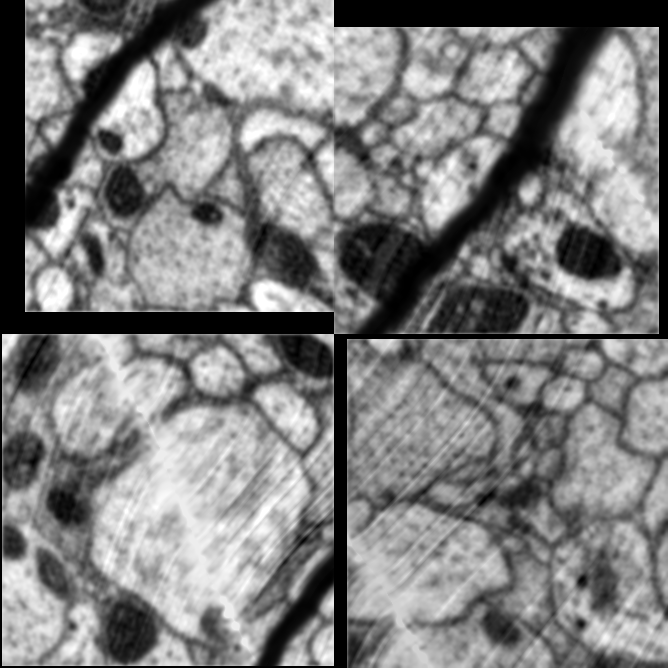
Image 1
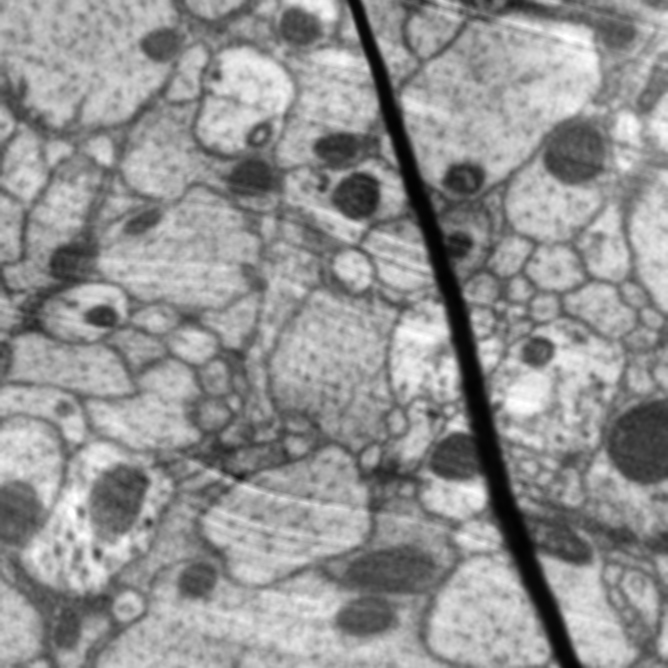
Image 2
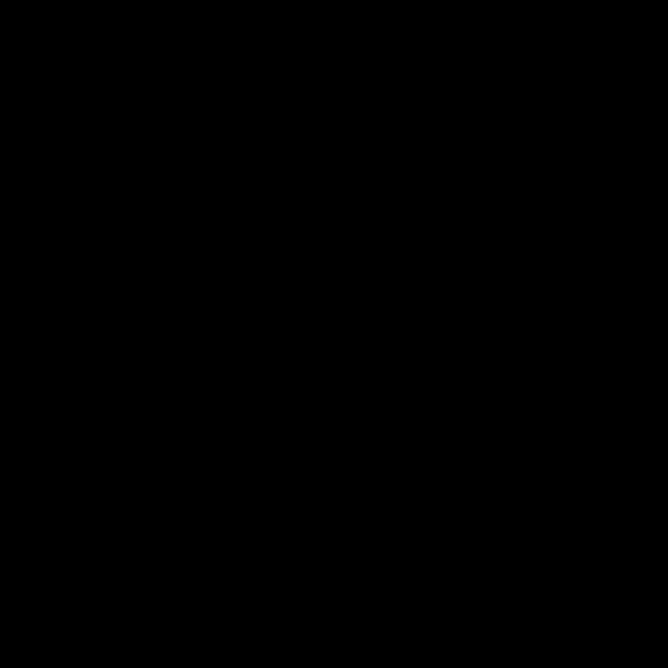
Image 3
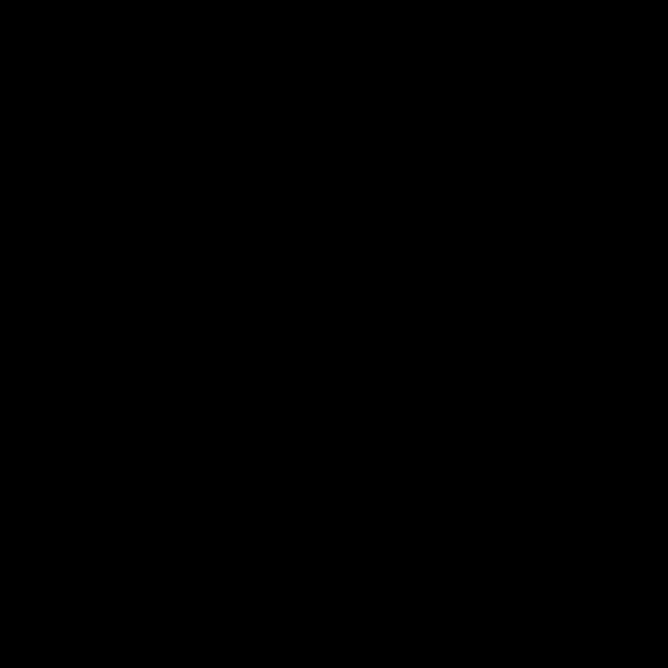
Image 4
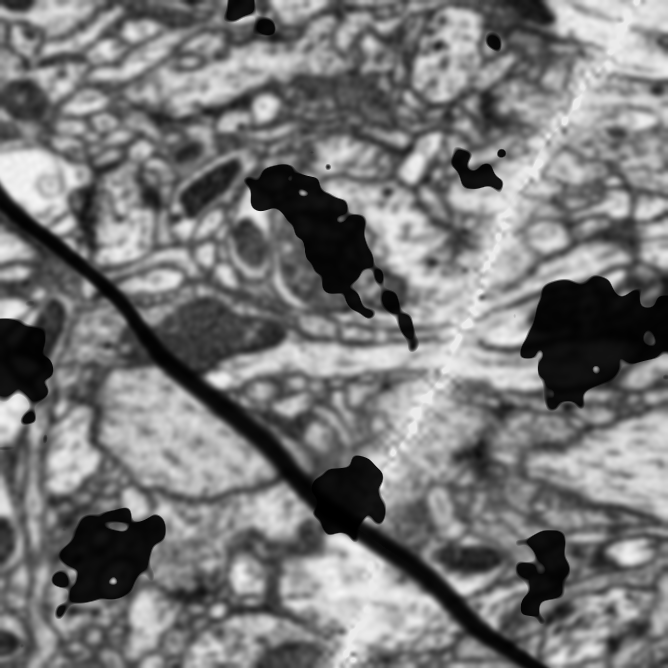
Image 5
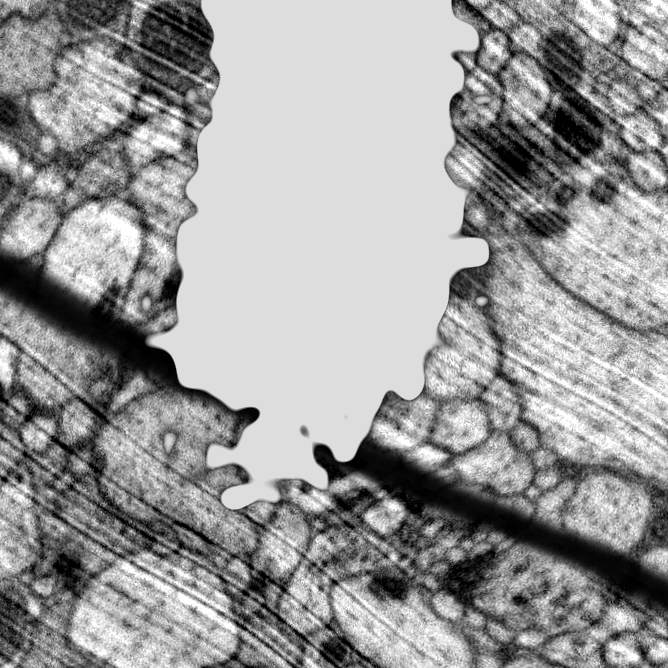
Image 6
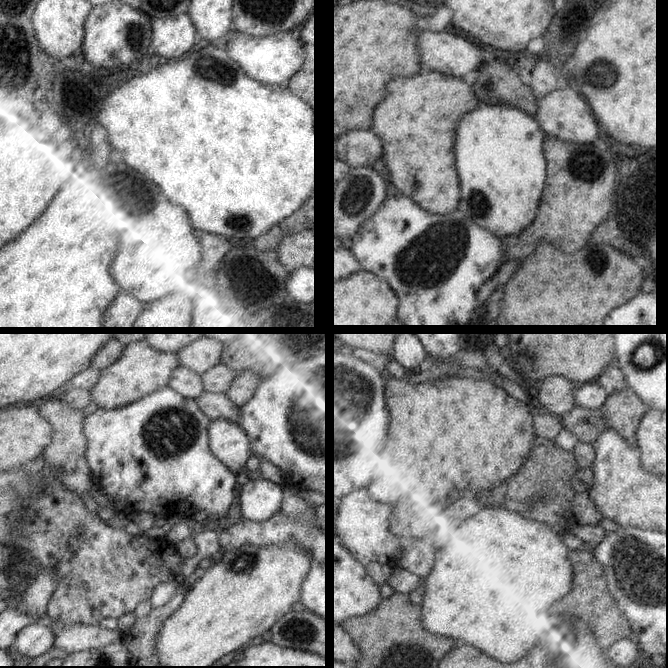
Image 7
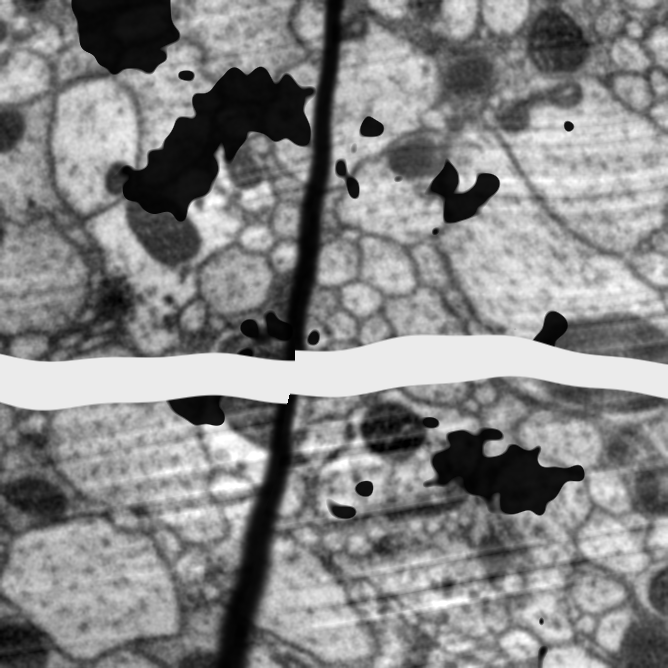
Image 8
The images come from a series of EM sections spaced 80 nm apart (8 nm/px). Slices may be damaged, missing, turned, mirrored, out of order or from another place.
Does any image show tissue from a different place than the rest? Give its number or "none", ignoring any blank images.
5

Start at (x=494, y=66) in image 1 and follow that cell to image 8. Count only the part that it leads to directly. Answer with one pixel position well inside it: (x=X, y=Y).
(x=383, y=265)

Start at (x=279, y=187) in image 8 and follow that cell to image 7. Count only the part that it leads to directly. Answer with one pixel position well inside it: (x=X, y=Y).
(x=302, y=219)

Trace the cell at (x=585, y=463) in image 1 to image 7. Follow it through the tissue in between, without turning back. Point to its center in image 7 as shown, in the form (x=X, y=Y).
(x=621, y=490)

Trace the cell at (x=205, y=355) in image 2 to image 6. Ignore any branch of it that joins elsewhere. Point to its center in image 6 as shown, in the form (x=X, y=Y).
(x=39, y=431)

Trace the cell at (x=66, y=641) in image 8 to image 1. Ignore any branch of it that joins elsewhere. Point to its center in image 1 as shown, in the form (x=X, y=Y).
(x=416, y=558)

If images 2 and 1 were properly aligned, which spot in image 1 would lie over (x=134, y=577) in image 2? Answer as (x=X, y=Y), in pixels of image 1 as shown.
(x=577, y=655)

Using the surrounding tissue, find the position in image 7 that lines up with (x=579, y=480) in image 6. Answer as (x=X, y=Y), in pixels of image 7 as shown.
(x=38, y=411)

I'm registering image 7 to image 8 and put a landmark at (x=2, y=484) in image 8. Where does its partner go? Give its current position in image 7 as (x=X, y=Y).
(x=578, y=483)

